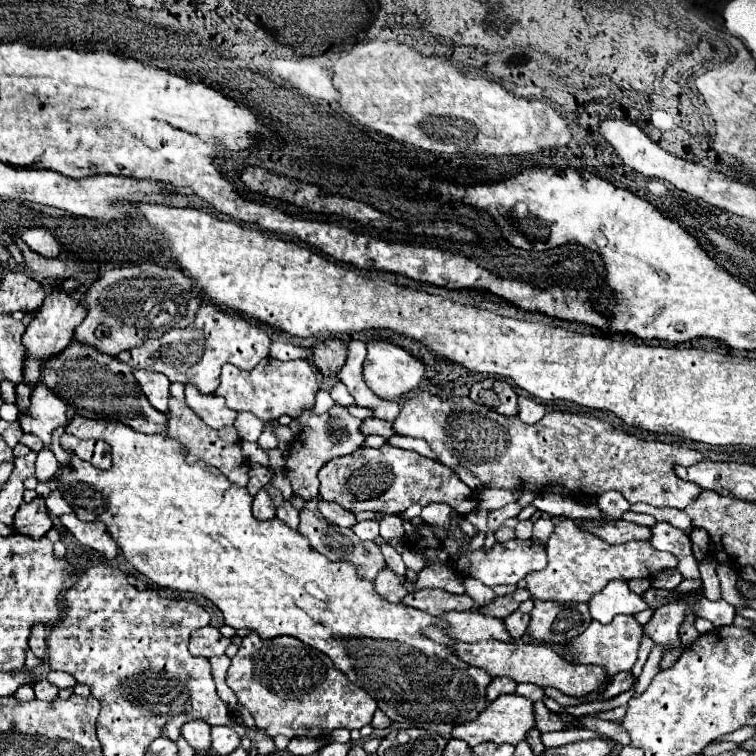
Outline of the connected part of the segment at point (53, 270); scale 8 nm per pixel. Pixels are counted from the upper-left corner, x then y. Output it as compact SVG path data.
M15 237L15 243L17 247L23 251L23 257L27 261L27 267L37 273L37 275L43 275L43 277L51 277L51 279L59 279L65 275L67 271L67 265L61 261L61 259L45 259L41 255L37 255L35 251L31 251L21 239Z

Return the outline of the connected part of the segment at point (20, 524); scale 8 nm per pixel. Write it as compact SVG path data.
M35 497L31 503L21 503L21 507L15 513L11 527L17 533L29 535L33 539L43 537L53 527L53 521L51 521L47 507L45 507L45 499Z

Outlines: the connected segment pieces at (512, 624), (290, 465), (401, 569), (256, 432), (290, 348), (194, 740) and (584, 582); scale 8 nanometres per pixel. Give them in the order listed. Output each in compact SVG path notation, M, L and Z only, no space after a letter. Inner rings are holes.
M515 611L515 613L511 613L507 619L503 619L503 623L505 623L505 627L507 627L507 631L509 631L511 639L519 641L519 639L523 637L525 629L527 629L529 615L523 615L521 611Z
M335 405L331 411L327 411L323 415L315 415L311 409L307 409L297 419L303 425L303 431L295 437L295 443L291 445L291 449L287 453L285 475L289 477L295 495L299 495L303 499L311 499L311 497L319 495L319 479L317 479L319 469L335 457L351 455L355 449L361 447L365 437L359 433L361 419L351 417L347 413L347 409L341 405Z
M387 541L381 545L381 551L383 551L383 557L385 557L387 567L389 567L391 571L395 571L395 575L401 575L401 577L403 577L403 575L407 573L407 567L405 567L401 555L399 555Z
M239 413L235 421L235 429L241 441L256 442L261 435L265 421L257 419L253 413Z
M281 341L272 342L270 346L269 356L280 361L290 361L296 359L306 359L311 366L314 366L314 370L317 370L314 364L312 354L309 354L307 348L301 346L295 346L291 343L285 343Z
M189 721L183 725L181 735L185 741L197 751L197 753L207 753L211 749L211 737L209 737L209 725L205 721Z
M571 519L555 525L555 531L545 543L545 551L549 559L547 567L543 571L531 571L525 581L533 599L555 603L585 603L613 579L653 579L657 573L677 567L677 559L673 553L657 551L647 541L609 545L603 539L581 531Z

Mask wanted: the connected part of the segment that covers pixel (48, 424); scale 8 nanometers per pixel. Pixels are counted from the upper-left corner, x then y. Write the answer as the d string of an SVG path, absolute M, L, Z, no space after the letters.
M39 383L31 395L31 407L27 415L19 415L19 423L25 433L35 433L45 441L45 449L49 449L53 431L67 425L67 409L63 399L59 399L47 385Z

